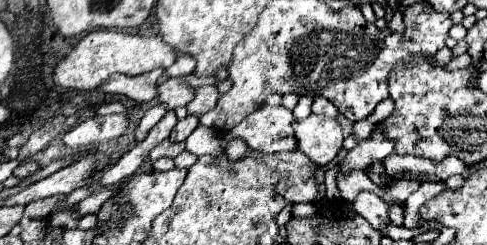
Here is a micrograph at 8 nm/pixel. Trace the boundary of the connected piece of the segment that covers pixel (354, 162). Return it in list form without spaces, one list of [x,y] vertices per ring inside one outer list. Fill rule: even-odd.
[[[375,127],[373,135],[361,143],[357,143],[357,147],[353,147],[351,151],[347,151],[347,157],[341,161],[339,169],[343,173],[349,173],[353,169],[365,169],[369,167],[373,161],[383,161],[387,155],[393,153],[395,143],[391,143],[389,139],[385,139],[381,135],[381,131]]]

